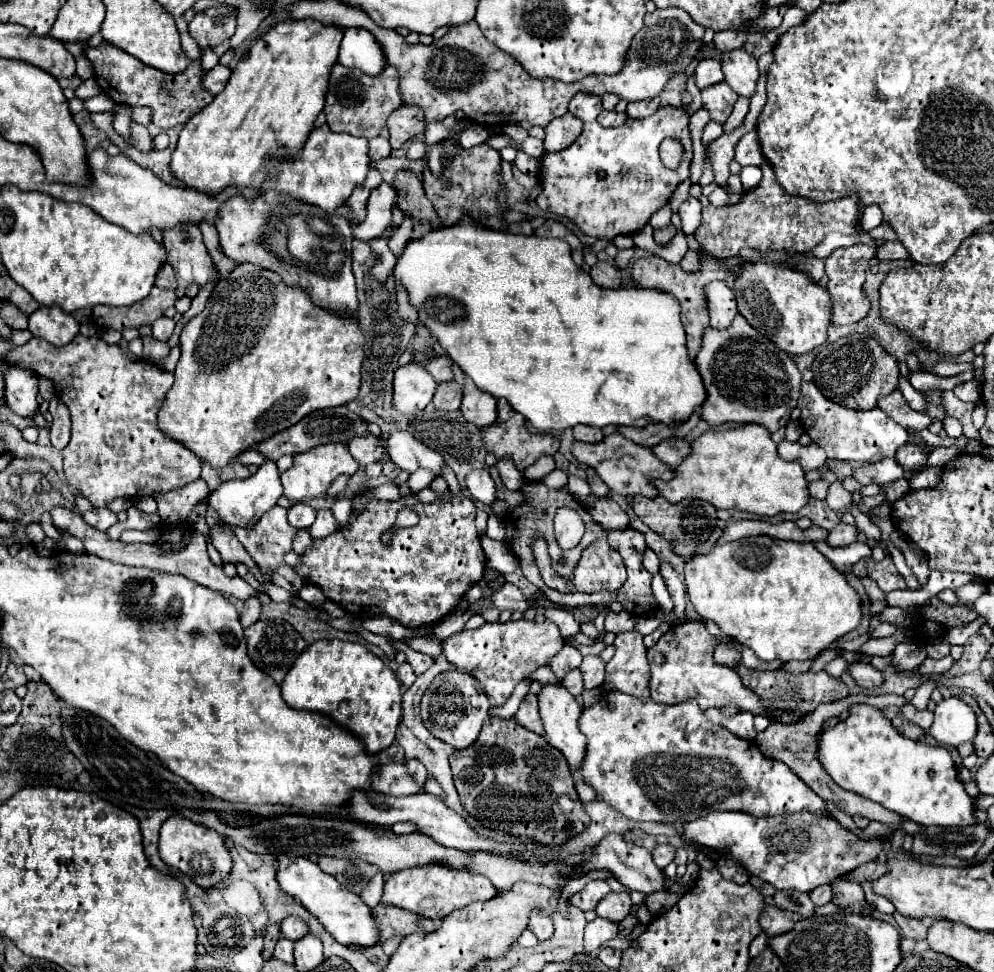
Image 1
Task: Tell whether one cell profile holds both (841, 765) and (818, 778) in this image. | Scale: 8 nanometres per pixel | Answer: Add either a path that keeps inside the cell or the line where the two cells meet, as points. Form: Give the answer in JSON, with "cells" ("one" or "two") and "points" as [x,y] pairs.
{"cells":"two","points":[[823,731],[817,736],[817,758],[820,760],[821,766],[828,772],[828,775],[834,780],[836,785],[864,798]]}

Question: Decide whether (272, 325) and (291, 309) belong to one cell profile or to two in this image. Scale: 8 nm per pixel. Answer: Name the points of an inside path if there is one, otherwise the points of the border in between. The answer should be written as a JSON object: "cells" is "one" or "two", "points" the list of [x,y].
{"cells":"one","points":[[282,319]]}

